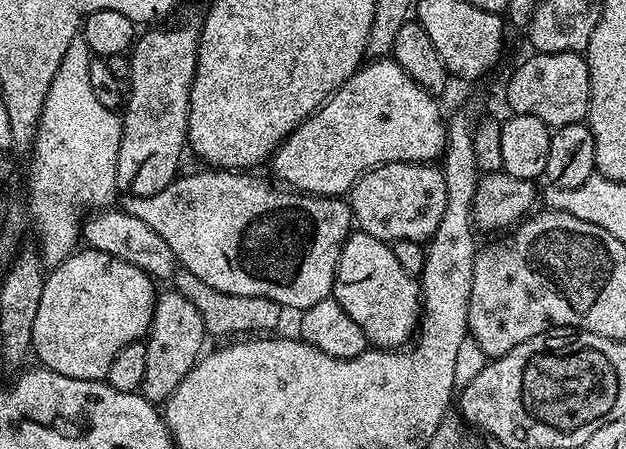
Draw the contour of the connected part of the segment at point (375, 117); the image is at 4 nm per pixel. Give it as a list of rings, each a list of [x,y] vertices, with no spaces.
[[[393,59],[364,64],[275,150],[278,180],[300,193],[333,197],[346,194],[376,165],[390,161],[434,162],[447,147],[445,117],[443,121],[435,101]]]

